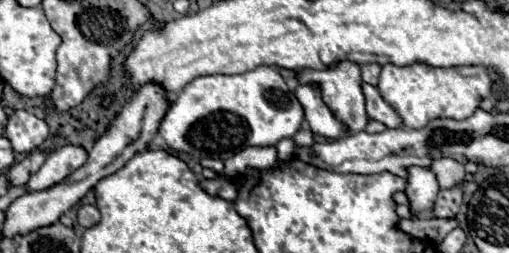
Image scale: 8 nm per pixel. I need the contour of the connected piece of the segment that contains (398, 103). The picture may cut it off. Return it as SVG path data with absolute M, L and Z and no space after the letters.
M414 63L408 67L384 65L380 73L380 83L378 83L378 91L384 97L384 101L392 105L392 109L400 115L402 123L412 129L420 129L428 121L438 117L468 119L468 115L472 115L478 109L480 101L490 95L490 89L492 89L492 79L484 67L430 67L424 63Z

